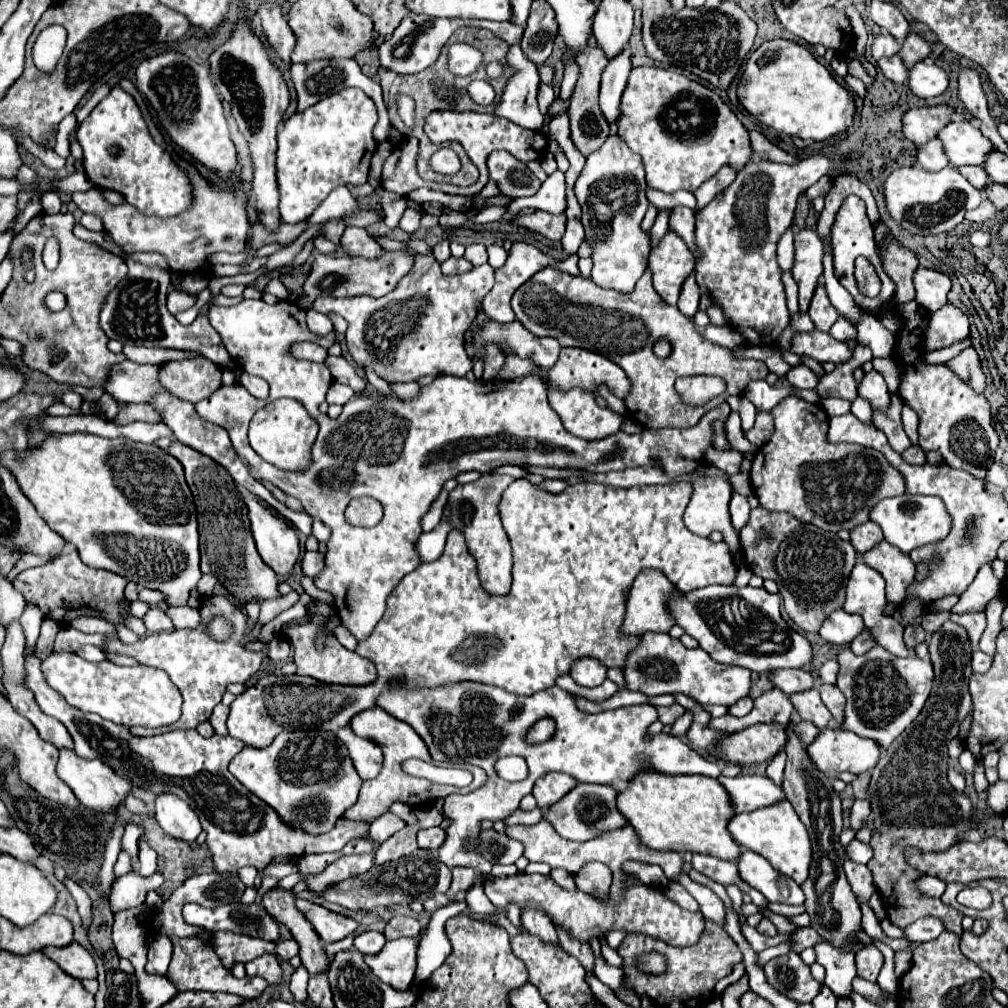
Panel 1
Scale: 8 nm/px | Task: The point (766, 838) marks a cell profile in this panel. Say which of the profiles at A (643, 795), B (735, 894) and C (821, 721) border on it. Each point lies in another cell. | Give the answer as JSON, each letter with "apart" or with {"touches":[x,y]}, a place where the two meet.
{"A":{"touches":[730,833]},"B":"apart","C":"apart"}

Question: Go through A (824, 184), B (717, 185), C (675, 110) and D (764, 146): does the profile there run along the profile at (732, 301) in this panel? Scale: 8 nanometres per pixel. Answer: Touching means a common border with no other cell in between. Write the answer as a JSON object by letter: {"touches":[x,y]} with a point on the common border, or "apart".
{"A":{"touches":[815,182]},"B":{"touches":[719,192]},"C":{"touches":[744,166]},"D":{"touches":[782,163]}}

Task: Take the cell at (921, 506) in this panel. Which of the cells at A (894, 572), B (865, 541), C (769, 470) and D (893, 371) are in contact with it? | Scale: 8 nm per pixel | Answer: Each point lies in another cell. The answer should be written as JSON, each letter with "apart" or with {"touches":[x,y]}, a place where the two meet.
{"A":{"touches":[895,546]},"B":{"touches":[878,526]},"C":{"touches":[882,499]},"D":"apart"}

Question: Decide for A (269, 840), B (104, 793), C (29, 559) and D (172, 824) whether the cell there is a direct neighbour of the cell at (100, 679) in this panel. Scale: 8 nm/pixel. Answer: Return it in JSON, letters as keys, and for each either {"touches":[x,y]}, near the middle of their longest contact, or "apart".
{"A":{"touches":[75,706]},"B":"apart","C":"apart","D":"apart"}

